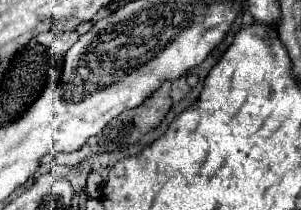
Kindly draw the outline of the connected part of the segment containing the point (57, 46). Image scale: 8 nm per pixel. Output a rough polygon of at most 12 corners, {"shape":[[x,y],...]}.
{"shape":[[45,32],[35,40],[63,56],[77,40],[77,32]]}

